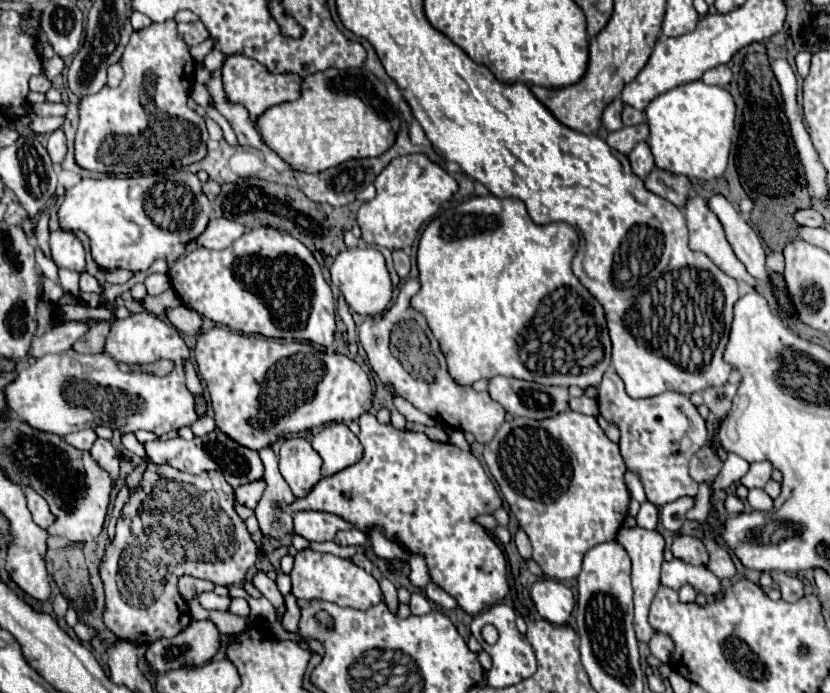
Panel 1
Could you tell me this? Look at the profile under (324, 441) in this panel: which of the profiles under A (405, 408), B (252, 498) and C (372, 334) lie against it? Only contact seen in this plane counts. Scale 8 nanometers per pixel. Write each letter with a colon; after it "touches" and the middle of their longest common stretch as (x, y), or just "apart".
A: apart
B: apart
C: apart

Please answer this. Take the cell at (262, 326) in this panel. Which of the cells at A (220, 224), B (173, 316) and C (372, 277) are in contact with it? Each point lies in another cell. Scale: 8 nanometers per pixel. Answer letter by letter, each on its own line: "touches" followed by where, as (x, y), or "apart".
A: touches (220, 249)
B: touches (192, 309)
C: touches (330, 283)

